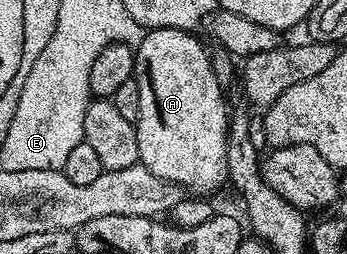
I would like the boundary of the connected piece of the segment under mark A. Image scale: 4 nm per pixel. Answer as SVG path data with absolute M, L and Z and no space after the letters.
M151 29L143 36L142 42L136 47L134 54L134 75L132 80L140 87L140 115L136 122L138 130L138 142L140 143L140 164L152 171L153 175L158 175L160 179L168 180L174 184L181 185L186 191L194 195L214 195L222 184L227 184L228 174L226 171L226 126L228 124L228 105L222 98L224 86L216 79L214 74L214 63L211 54L206 54L206 49L197 41L193 32L184 29Z

